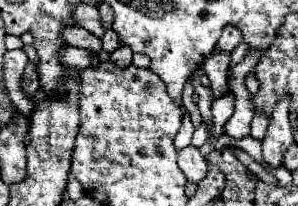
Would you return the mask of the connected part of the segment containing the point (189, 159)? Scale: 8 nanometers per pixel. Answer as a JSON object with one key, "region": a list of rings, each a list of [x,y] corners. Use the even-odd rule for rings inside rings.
{"region":[[[187,145],[185,149],[179,149],[177,159],[179,159],[179,167],[181,167],[181,171],[187,175],[189,181],[199,183],[199,181],[207,175],[207,171],[205,171],[205,169],[207,169],[207,163],[205,163],[205,159],[201,157],[199,147],[195,147],[195,145]]]}

